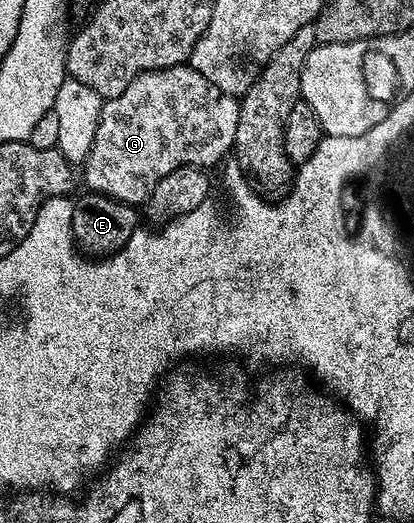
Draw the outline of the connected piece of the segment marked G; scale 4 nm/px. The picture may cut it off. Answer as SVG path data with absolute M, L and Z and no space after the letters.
M177 64L171 68L161 68L151 72L141 72L124 90L124 94L111 96L103 103L102 113L95 130L95 140L84 161L86 168L86 188L99 192L102 196L111 196L125 204L141 205L149 201L152 190L160 178L168 178L172 170L189 164L211 166L221 156L231 155L236 138L239 101L233 96L216 90L204 74L186 64Z

